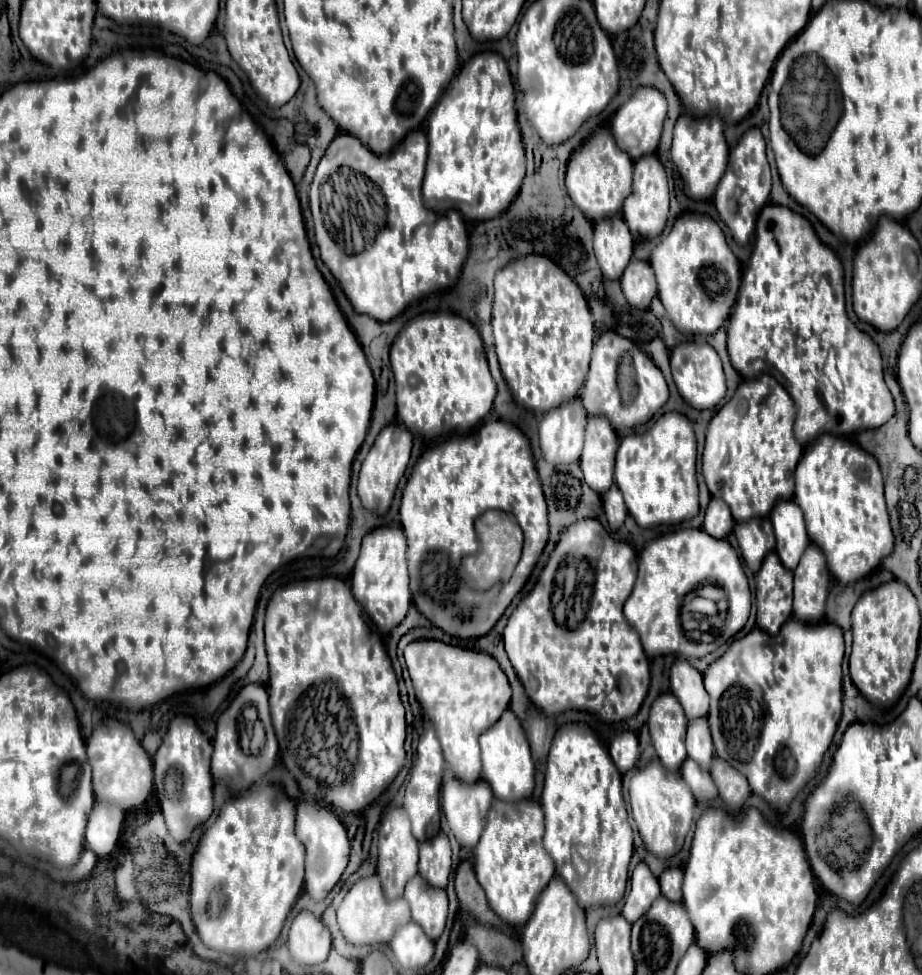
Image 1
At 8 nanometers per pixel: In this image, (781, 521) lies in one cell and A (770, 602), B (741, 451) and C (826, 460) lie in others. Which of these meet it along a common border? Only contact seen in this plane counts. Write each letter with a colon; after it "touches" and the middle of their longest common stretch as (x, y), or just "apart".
A: touches (782, 562)
B: touches (777, 503)
C: touches (803, 518)

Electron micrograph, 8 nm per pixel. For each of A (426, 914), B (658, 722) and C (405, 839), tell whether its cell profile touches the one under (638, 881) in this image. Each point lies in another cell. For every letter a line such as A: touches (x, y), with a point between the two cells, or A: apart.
A: apart
B: apart
C: apart

